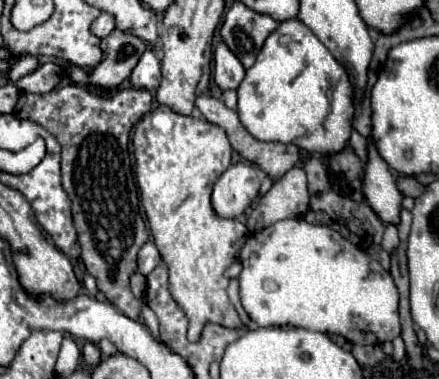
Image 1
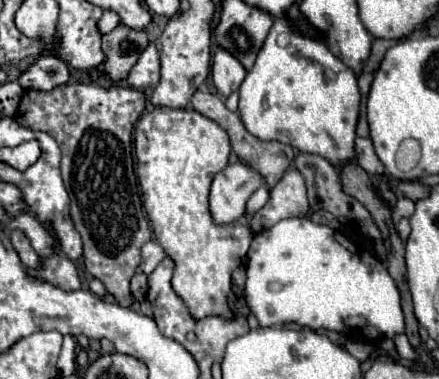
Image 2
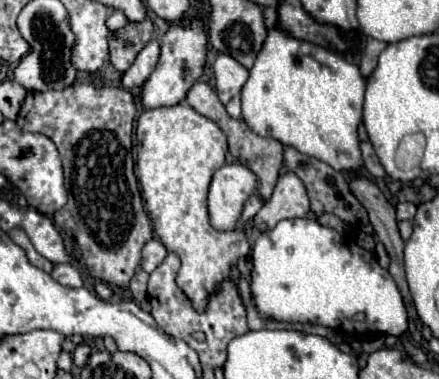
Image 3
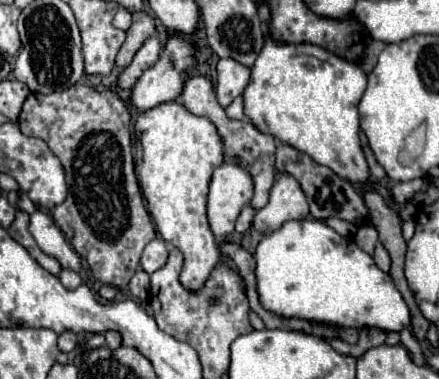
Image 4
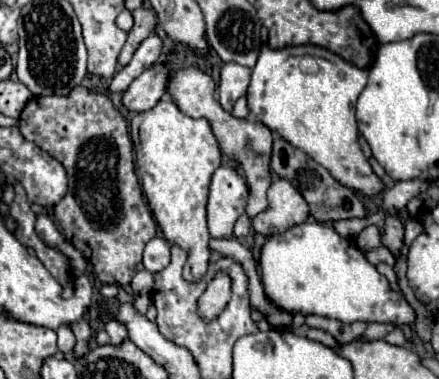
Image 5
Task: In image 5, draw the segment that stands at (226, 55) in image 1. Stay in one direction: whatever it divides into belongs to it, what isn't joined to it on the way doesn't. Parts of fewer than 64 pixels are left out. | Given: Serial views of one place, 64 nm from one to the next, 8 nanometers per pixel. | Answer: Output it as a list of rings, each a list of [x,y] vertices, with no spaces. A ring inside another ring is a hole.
[[[228,62],[222,66],[218,94],[220,94],[220,104],[224,110],[230,112],[234,108],[234,102],[238,98],[246,96],[246,90],[250,84],[250,74],[252,74],[250,68],[234,64],[234,62]]]

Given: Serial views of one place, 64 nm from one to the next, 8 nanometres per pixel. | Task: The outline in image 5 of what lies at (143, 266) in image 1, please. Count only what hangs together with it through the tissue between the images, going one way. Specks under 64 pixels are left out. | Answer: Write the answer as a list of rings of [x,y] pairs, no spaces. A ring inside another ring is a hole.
[[[162,236],[152,238],[144,248],[144,260],[142,260],[144,268],[156,274],[168,266],[168,260],[170,260],[170,244]]]

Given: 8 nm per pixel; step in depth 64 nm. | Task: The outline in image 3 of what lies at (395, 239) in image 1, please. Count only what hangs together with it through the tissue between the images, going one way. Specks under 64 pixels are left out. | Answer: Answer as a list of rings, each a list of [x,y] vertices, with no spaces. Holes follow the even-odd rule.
[[[399,202],[395,208],[398,221],[413,220],[417,212],[417,206],[410,202]]]

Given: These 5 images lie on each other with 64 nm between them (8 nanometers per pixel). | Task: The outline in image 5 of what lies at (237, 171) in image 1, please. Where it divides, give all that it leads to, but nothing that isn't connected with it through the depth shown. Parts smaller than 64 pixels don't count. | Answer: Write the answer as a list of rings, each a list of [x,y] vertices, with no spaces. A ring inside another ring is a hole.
[[[220,166],[210,184],[208,230],[212,238],[230,238],[234,222],[244,214],[248,202],[246,180],[228,166]]]

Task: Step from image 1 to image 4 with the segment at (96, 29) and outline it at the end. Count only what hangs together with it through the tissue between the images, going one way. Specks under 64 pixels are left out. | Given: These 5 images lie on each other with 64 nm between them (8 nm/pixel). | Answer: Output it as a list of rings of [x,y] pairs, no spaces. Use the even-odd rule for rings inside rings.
[[[120,8],[118,14],[114,16],[112,24],[114,24],[116,28],[120,28],[120,30],[128,30],[128,28],[132,26],[132,14],[130,14],[126,8]]]

